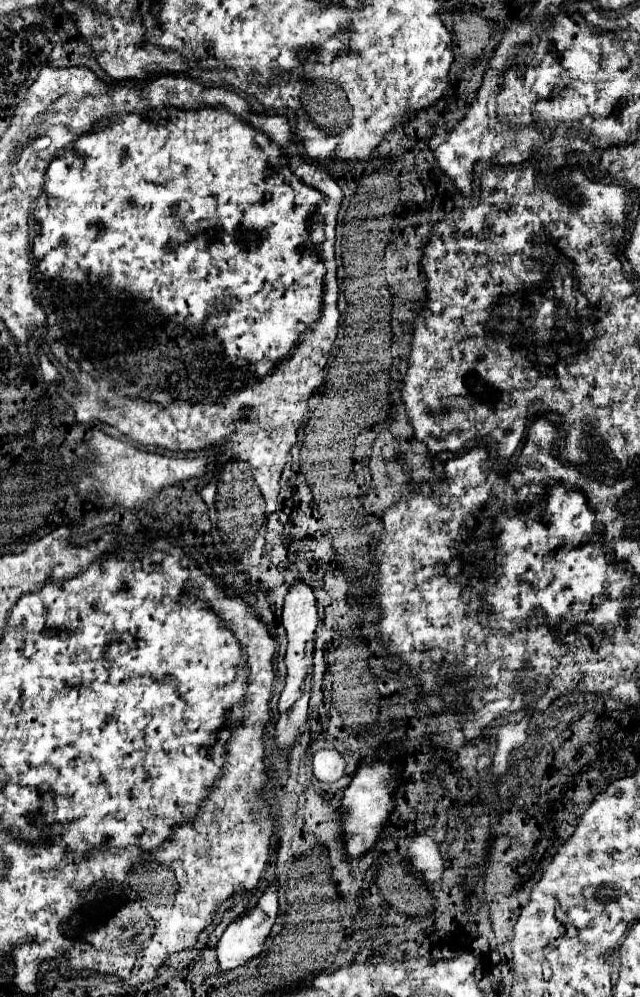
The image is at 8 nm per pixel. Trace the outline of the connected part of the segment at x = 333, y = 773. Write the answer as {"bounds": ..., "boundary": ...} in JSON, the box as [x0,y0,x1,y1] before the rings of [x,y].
{"bounds":[313,749,345,783],"boundary":[[[321,749],[313,757],[313,773],[323,783],[335,783],[345,775],[345,759],[339,751]]]}

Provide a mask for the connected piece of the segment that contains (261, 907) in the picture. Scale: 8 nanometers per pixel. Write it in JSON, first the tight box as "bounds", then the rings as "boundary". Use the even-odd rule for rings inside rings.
{"bounds":[217,883,277,973],"boundary":[[[271,883],[269,889],[263,893],[263,897],[259,899],[257,907],[249,913],[249,915],[243,915],[239,919],[235,919],[227,929],[225,933],[221,935],[219,943],[217,943],[217,963],[219,963],[219,971],[225,973],[225,971],[231,971],[231,969],[237,969],[237,967],[243,967],[249,959],[257,957],[261,951],[263,951],[263,943],[267,939],[267,935],[271,933],[271,927],[275,923],[275,917],[277,917],[277,885]]]}

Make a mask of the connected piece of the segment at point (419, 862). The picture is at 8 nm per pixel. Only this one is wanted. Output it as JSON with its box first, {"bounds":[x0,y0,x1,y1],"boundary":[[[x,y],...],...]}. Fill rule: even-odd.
{"bounds":[407,835,443,883],"boundary":[[[417,835],[411,839],[411,845],[407,847],[407,857],[411,865],[423,875],[427,883],[433,883],[441,879],[443,875],[443,859],[439,855],[437,845],[427,835]]]}

